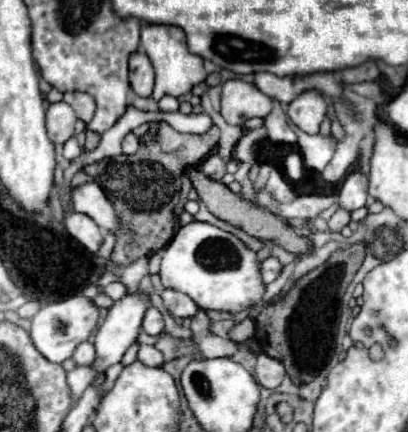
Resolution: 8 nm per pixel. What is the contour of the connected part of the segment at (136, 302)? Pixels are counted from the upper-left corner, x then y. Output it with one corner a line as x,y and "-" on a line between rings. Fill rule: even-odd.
128,293
120,301
116,301
106,315
106,321
100,325
96,333
96,379
106,375
108,367
120,363
126,349
136,341
142,325
142,317
148,309
148,297

